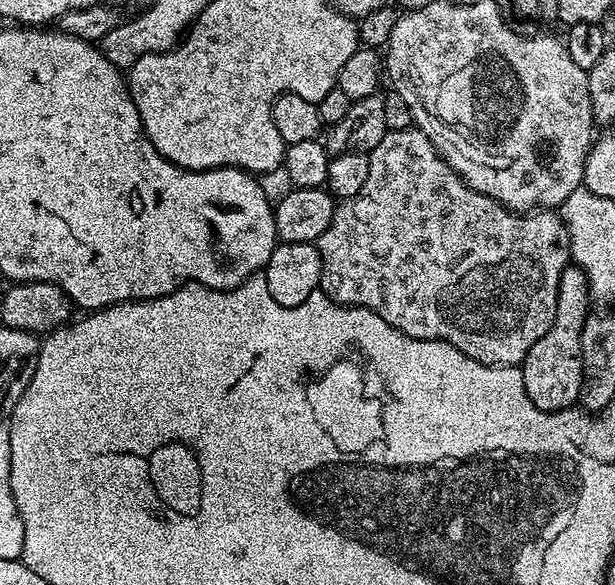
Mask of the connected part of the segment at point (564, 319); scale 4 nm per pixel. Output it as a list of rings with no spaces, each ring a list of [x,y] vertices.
[[[569,265],[561,273],[560,284],[556,287],[556,312],[553,313],[552,319],[550,318],[546,333],[542,337],[538,337],[538,341],[534,341],[534,345],[524,358],[522,370],[526,393],[530,397],[530,401],[534,401],[534,405],[543,411],[565,410],[573,406],[577,402],[576,398],[585,390],[584,366],[582,365],[582,329],[590,314],[588,283],[590,284],[590,279],[583,267]]]

